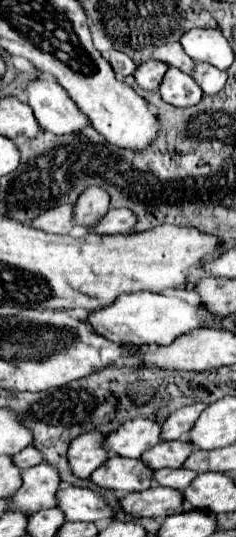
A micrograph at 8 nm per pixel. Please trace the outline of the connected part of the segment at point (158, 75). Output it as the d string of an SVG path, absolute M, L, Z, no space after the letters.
M147 60L143 64L137 66L135 70L135 80L137 84L147 90L147 92L157 92L159 90L159 82L163 80L165 72L167 72L167 64L159 62L159 60Z

